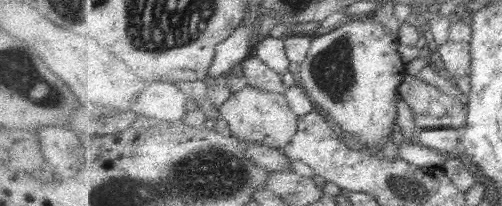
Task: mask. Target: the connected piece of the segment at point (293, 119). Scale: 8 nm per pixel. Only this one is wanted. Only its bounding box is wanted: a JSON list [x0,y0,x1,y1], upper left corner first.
[220,86,300,150]

